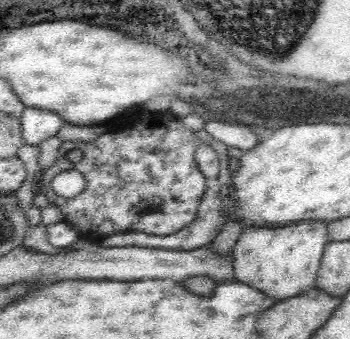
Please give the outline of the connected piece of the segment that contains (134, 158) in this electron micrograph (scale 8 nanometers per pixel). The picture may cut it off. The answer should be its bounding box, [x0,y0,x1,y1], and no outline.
[41,110,211,236]

